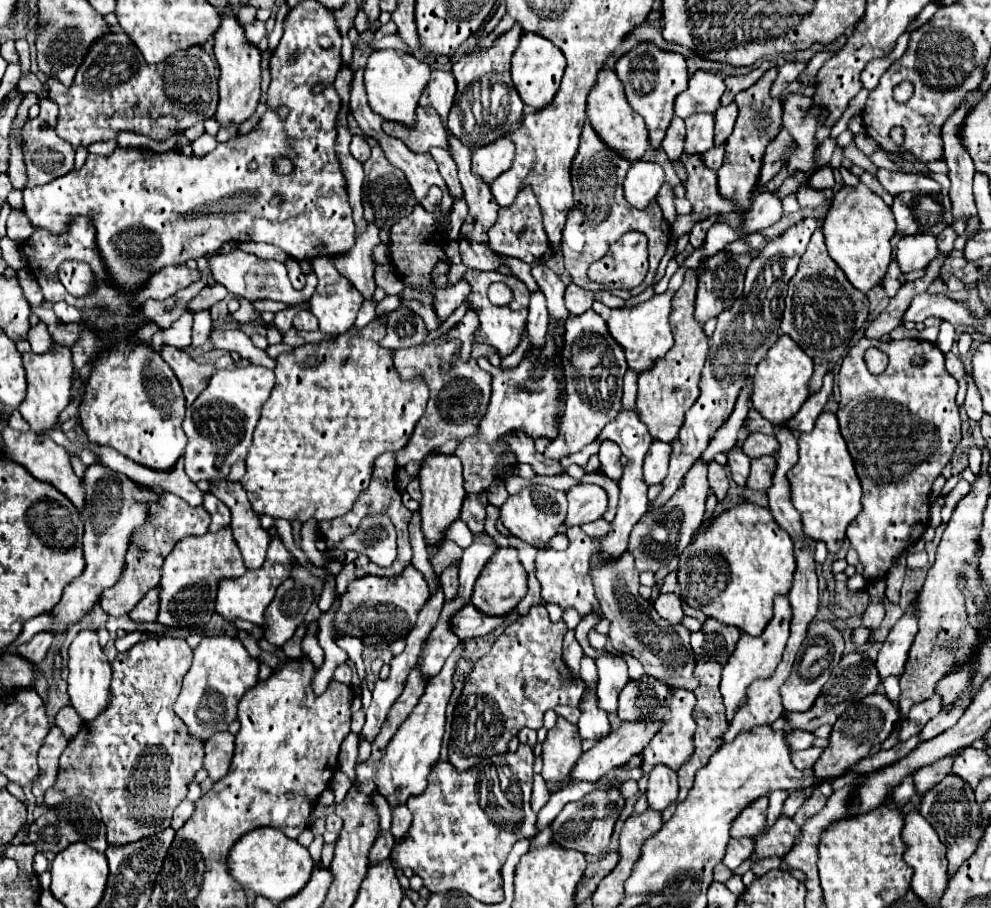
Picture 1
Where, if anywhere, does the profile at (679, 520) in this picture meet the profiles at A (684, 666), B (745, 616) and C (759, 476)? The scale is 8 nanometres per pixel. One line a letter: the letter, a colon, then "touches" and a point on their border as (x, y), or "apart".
A: touches (634, 561)
B: touches (690, 542)
C: apart

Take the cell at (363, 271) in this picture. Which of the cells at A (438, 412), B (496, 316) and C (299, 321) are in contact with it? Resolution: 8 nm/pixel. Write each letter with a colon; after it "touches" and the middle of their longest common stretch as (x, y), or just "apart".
A: apart
B: apart
C: apart

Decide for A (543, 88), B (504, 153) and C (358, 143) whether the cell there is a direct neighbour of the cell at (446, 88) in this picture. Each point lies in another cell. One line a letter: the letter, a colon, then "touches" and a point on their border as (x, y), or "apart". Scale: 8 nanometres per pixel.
A: apart
B: apart
C: apart

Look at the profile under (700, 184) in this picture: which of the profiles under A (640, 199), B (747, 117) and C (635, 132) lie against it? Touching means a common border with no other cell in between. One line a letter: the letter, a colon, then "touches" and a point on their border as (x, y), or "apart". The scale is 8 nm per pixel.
A: apart
B: touches (721, 195)
C: apart

